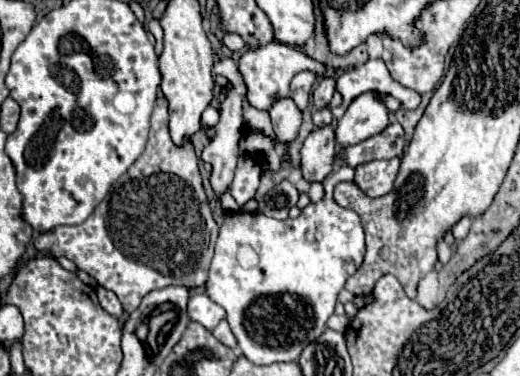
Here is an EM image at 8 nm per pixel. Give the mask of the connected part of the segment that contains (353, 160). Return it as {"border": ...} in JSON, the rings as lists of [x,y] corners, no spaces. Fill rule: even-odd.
{"border":[[[392,121],[382,133],[350,145],[348,149],[336,149],[336,165],[344,167],[344,165],[360,165],[360,163],[368,163],[368,161],[376,161],[376,159],[392,159],[392,157],[400,157],[404,151],[404,129],[400,123]]]}

